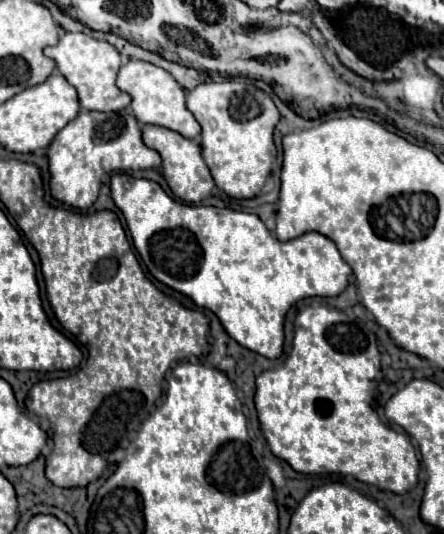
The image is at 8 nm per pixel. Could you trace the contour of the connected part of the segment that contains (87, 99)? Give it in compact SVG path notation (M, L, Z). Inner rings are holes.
M63 33L59 37L57 45L45 49L45 55L55 59L61 75L77 89L83 109L89 109L89 111L121 111L131 103L131 95L123 93L115 85L115 79L117 79L117 73L121 69L123 59L111 43L93 39L85 33Z

